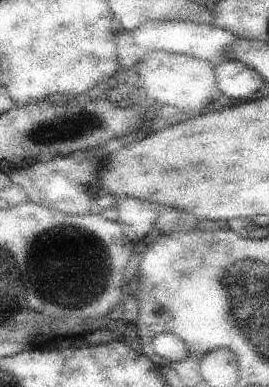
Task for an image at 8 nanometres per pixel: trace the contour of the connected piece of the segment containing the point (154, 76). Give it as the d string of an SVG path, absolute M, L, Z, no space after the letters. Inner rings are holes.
M158 50L147 52L138 64L138 85L143 91L160 105L178 107L181 113L188 113L192 118L200 115L200 111L219 93L215 65L208 60L195 58L188 54L179 54Z

